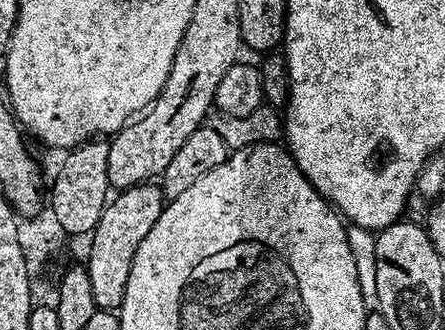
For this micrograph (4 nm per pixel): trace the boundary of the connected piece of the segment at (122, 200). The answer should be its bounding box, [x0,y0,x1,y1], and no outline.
[85,184,164,311]

